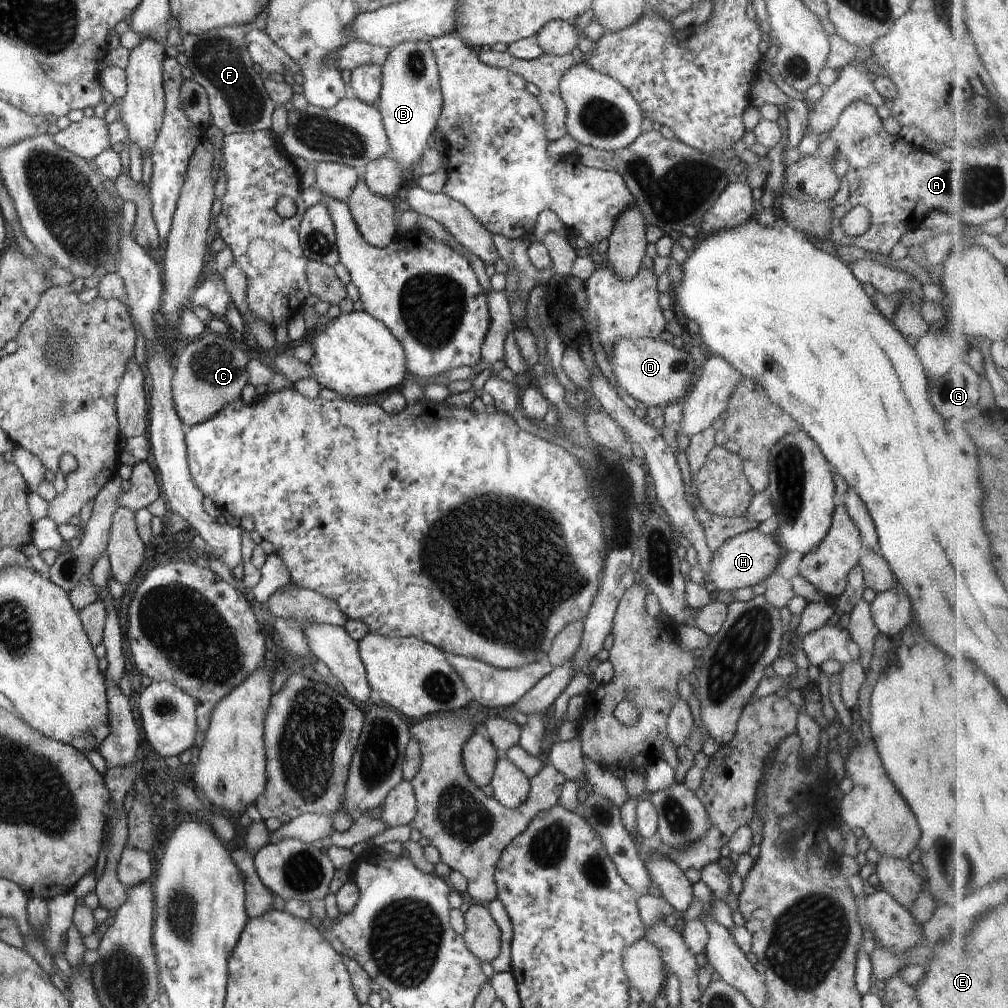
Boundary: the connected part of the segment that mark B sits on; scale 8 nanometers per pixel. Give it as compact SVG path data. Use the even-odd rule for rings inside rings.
M406 41L393 46L387 54L382 66L368 63L351 70L350 95L355 96L369 105L376 105L381 112L385 132L389 140L390 152L388 156L395 160L401 171L420 162L422 154L429 148L428 139L435 130L435 126L443 107L441 82L438 65L430 48L429 41Z

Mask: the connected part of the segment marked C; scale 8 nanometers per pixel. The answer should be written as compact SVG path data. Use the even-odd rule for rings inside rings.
M207 333L200 339L193 339L182 354L176 359L173 368L171 389L176 412L185 427L203 423L228 403L241 398L242 388L249 382L246 365L250 360L249 353L238 344L234 335Z

